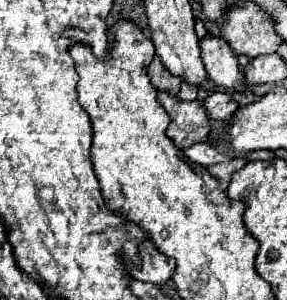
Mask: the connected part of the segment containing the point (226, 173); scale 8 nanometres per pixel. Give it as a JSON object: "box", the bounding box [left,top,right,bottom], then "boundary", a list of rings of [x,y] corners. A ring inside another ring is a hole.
{"box":[209,158,247,182],"boundary":[[[233,158],[229,162],[223,162],[223,164],[213,164],[209,166],[209,174],[213,174],[217,180],[223,180],[223,182],[229,182],[231,174],[239,168],[243,168],[247,164],[247,158]]]}

